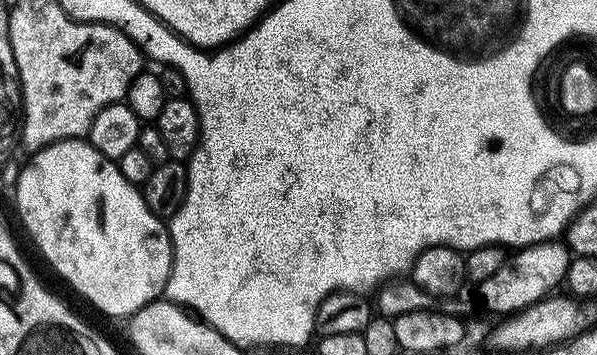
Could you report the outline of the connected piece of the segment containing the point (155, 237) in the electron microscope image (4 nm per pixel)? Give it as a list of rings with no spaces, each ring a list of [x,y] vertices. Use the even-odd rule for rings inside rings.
[[[82,138],[73,140],[56,140],[46,147],[37,149],[29,157],[32,164],[30,168],[21,165],[17,174],[16,189],[18,190],[18,198],[20,201],[20,214],[23,218],[23,226],[25,235],[30,235],[34,239],[36,247],[42,251],[42,256],[87,300],[90,304],[95,304],[102,312],[107,312],[110,316],[123,316],[129,318],[138,312],[146,304],[152,304],[165,293],[166,283],[170,277],[170,267],[172,266],[172,258],[174,257],[174,248],[170,245],[170,233],[167,225],[156,214],[152,214],[152,210],[148,210],[148,206],[144,202],[139,185],[128,182],[128,178],[124,178],[124,174],[120,174],[117,163],[109,160],[104,154],[100,154],[100,150],[96,150],[89,142]]]

